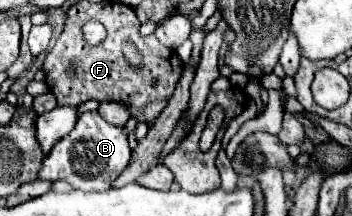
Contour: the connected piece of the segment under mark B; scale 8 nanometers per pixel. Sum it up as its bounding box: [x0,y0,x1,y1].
[40,112,130,192]

